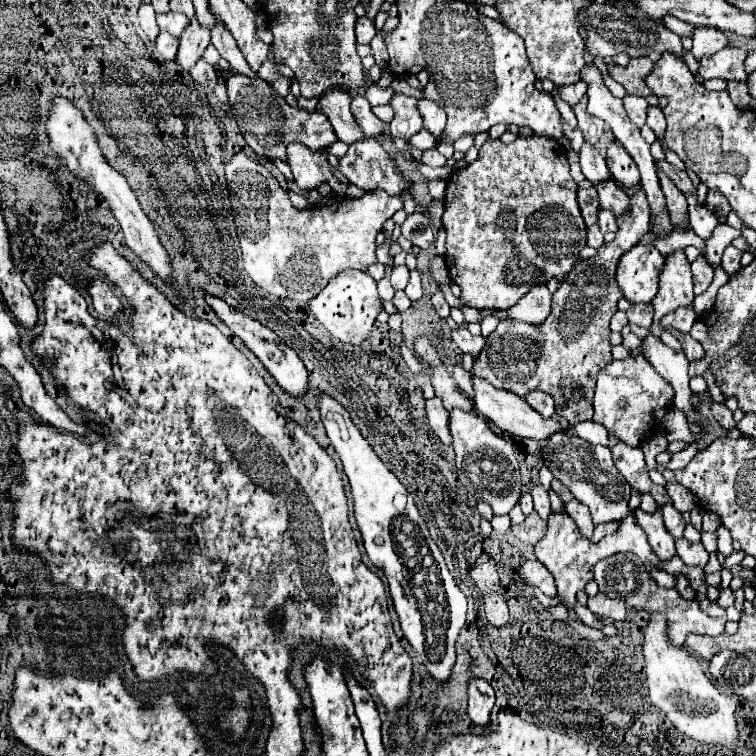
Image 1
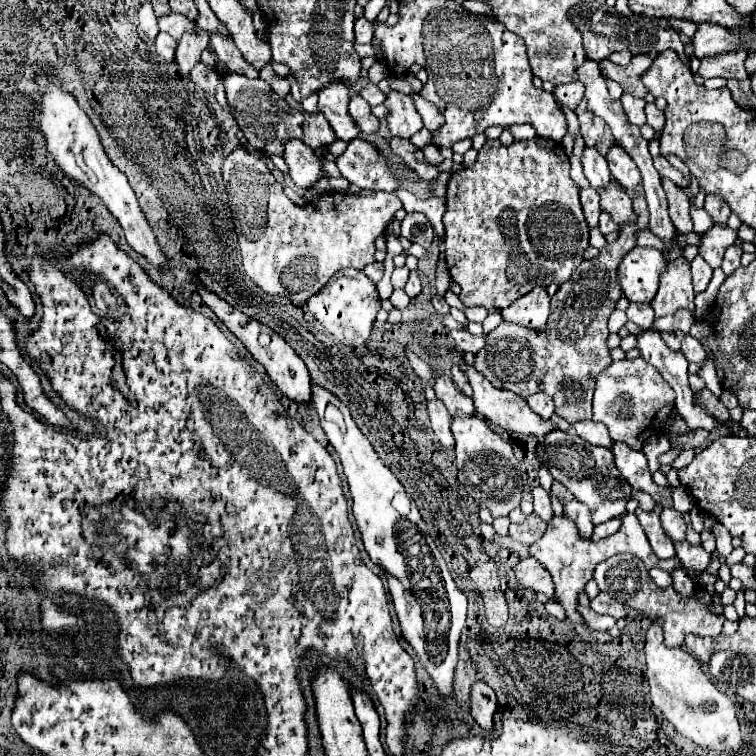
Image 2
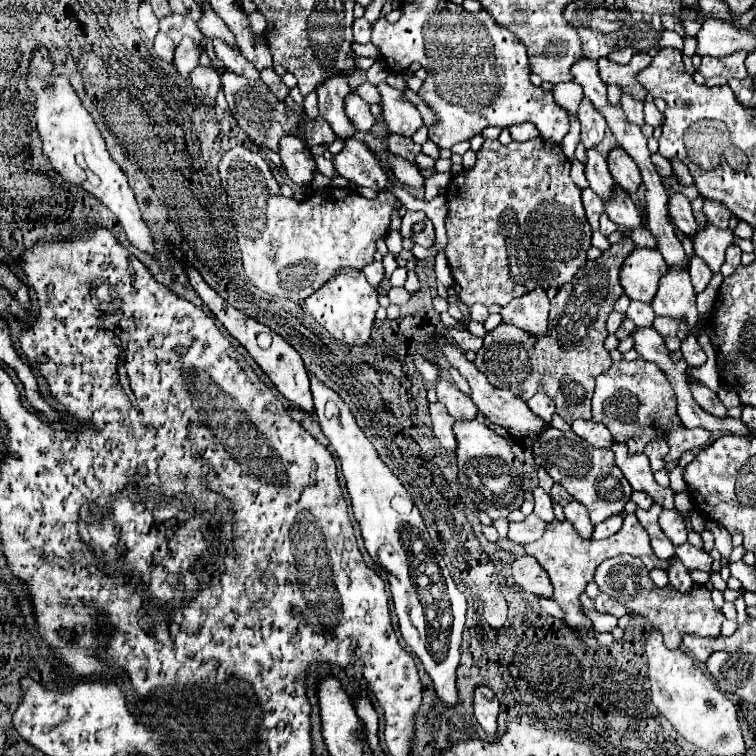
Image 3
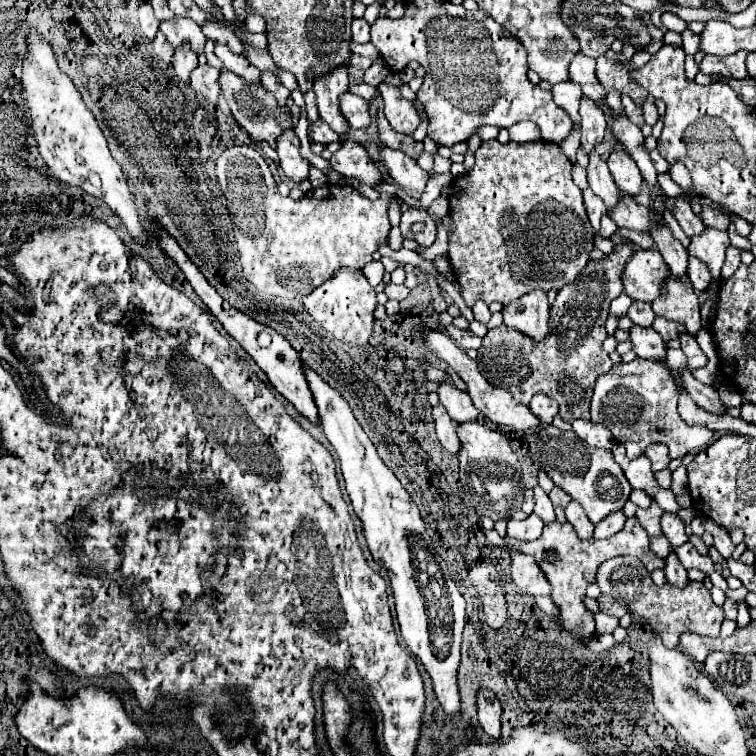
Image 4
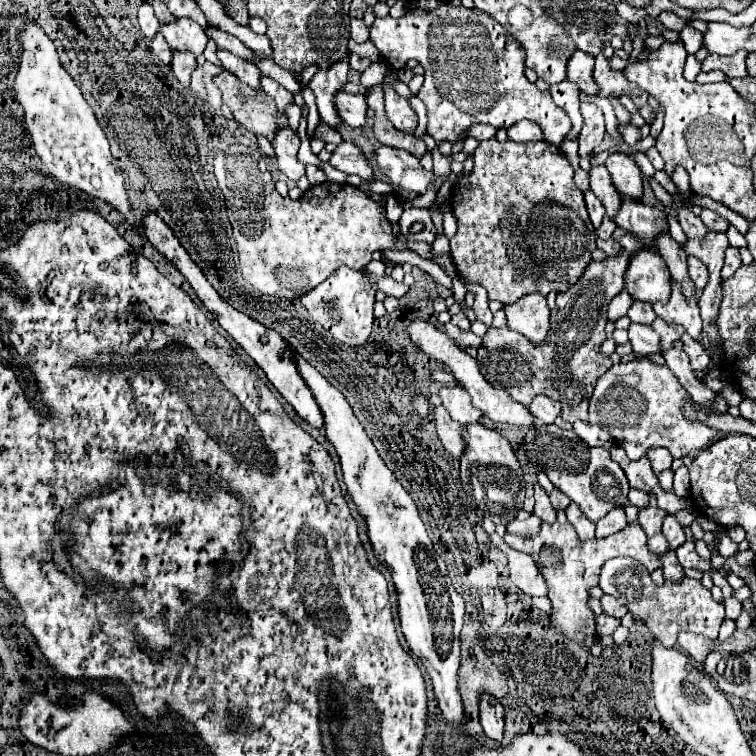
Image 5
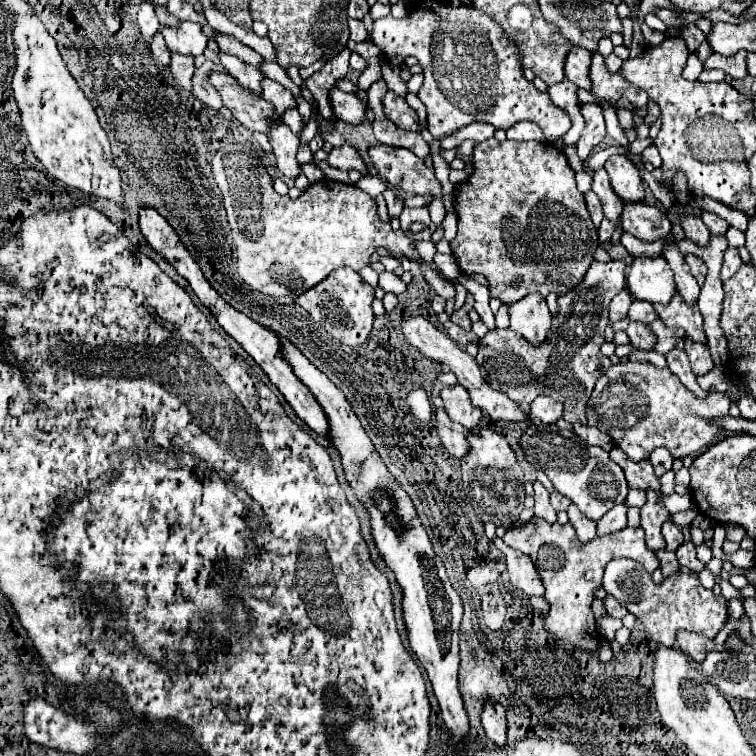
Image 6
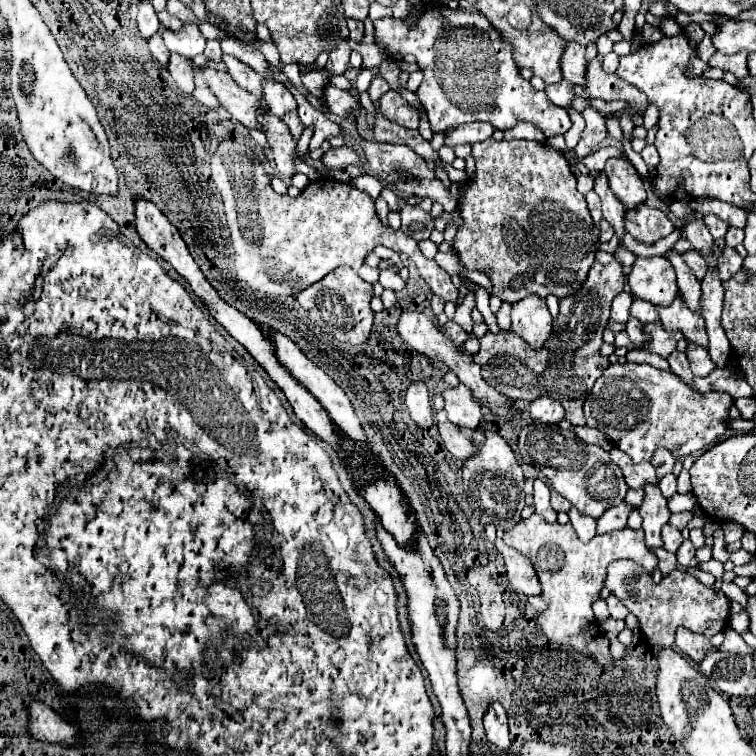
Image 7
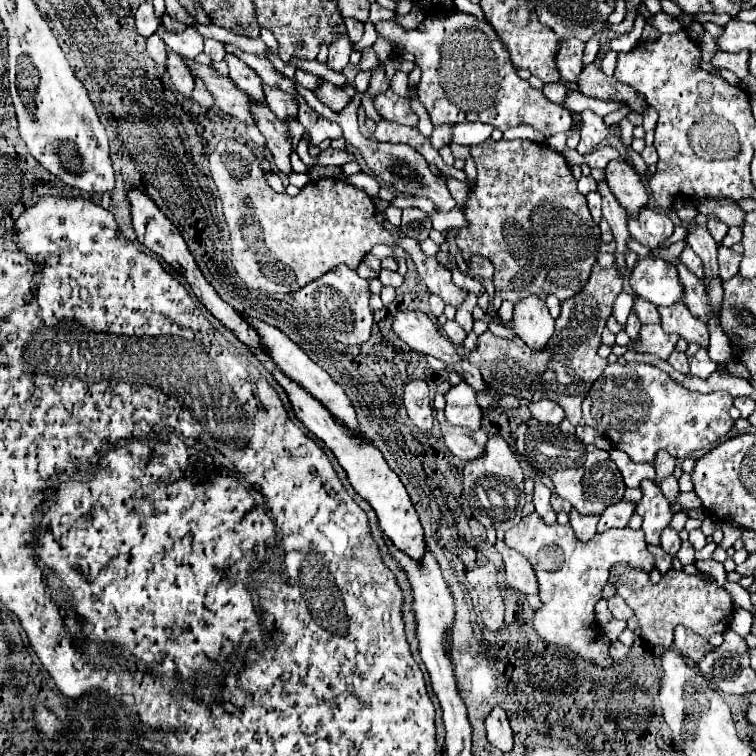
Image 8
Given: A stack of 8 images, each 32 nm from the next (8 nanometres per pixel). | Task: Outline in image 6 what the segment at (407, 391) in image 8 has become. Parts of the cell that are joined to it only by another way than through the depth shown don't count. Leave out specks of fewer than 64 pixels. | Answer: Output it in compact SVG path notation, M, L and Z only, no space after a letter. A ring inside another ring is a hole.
M416 386L408 392L406 406L410 408L410 414L414 416L414 420L418 420L420 424L428 424L432 420L432 406L424 386Z

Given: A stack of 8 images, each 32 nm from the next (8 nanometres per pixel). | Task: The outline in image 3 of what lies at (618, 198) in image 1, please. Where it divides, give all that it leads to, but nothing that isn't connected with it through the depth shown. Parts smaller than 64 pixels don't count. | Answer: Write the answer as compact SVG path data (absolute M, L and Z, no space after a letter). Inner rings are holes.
M616 186L616 194L614 194L614 200L612 202L604 202L606 204L606 214L612 222L616 222L618 226L622 228L644 228L646 226L646 212L640 210L632 198L620 190Z

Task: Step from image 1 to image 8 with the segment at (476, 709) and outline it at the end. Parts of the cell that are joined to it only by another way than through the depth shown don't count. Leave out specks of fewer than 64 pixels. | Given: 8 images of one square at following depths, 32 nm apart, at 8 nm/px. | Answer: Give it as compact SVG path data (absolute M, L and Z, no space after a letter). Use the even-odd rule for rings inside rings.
M496 706L490 716L486 718L486 730L488 730L488 742L502 750L504 754L510 754L514 748L512 728L508 724L508 718L500 706Z

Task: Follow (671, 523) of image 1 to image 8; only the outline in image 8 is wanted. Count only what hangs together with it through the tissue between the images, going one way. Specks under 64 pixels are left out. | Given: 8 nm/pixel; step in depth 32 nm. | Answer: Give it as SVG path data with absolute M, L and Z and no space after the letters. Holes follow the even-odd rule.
M670 526L662 532L662 540L660 540L660 546L662 546L662 550L664 552L668 552L670 556L676 556L678 554L678 550L680 550L680 536L678 536L678 532L676 530L672 530Z

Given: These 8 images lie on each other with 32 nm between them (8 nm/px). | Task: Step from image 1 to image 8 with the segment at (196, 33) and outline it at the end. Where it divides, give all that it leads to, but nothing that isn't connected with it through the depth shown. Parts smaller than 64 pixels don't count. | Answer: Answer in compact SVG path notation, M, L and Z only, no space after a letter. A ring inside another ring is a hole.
M174 52L168 54L168 74L170 74L170 80L172 84L176 86L176 90L190 98L192 96L192 90L194 90L194 78L190 74L190 70L186 68L186 64L182 62L182 58ZM170 64L176 64L176 66L170 66Z

